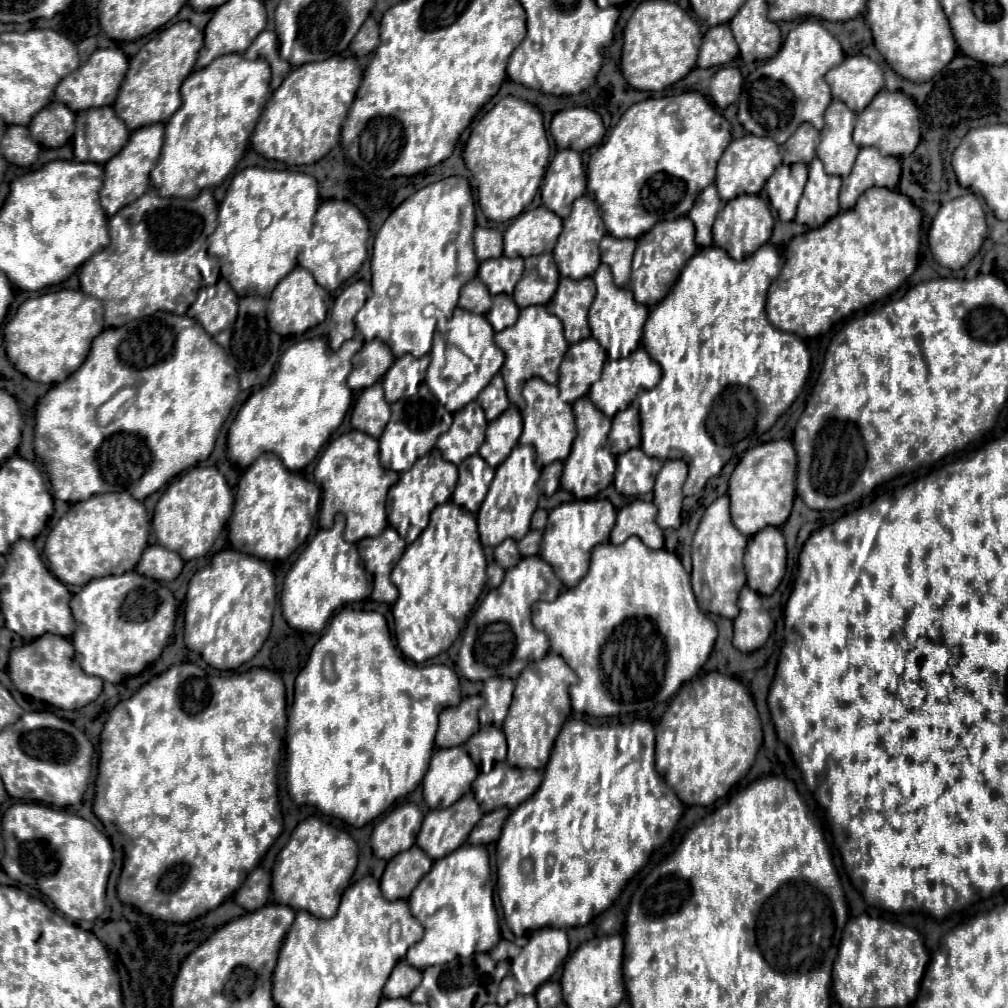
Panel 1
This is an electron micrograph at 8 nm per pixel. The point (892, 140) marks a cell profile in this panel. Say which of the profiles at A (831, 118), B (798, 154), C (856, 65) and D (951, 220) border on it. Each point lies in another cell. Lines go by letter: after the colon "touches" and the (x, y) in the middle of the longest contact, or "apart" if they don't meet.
A: touches (853, 131)
B: apart
C: touches (871, 100)
D: apart

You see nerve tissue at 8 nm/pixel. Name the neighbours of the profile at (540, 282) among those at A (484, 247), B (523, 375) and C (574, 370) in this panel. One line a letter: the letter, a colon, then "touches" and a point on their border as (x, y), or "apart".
A: apart
B: touches (533, 305)
C: apart

